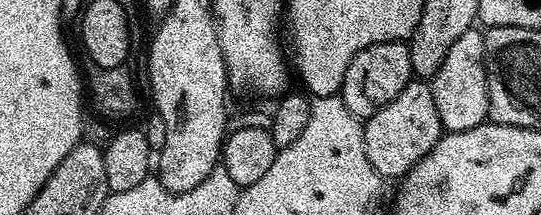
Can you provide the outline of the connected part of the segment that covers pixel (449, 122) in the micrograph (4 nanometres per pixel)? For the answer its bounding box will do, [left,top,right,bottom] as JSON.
[431,29,489,132]

